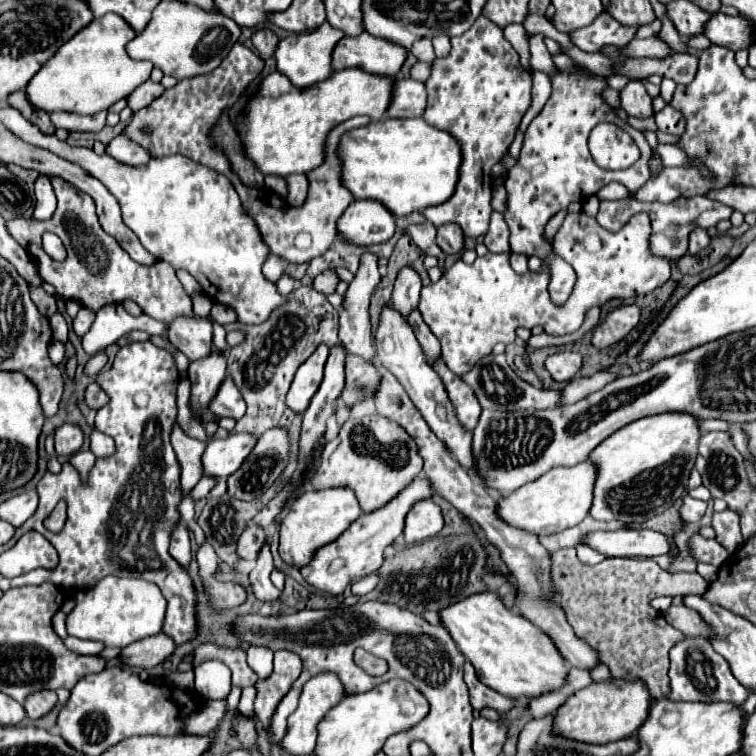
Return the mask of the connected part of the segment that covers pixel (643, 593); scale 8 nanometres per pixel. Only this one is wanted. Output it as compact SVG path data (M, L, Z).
M560 549L550 553L552 559L552 603L564 609L568 623L572 625L574 633L588 641L592 649L600 653L602 663L612 671L616 679L622 681L642 681L646 683L648 693L652 699L664 699L670 693L670 679L668 679L668 651L676 643L684 641L684 635L674 629L660 611L656 611L650 601L660 595L682 595L682 593L704 593L708 589L708 583L698 573L668 573L664 571L656 561L652 559L604 559L598 565L584 565L576 557L576 549Z

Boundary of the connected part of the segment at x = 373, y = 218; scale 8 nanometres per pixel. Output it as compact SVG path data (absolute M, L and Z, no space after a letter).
M352 201L338 219L338 235L348 245L370 247L394 235L394 217L376 201Z

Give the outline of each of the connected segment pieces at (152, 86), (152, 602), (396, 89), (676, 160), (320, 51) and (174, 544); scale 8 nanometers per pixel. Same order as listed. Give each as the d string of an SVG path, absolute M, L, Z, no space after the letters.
M144 81L142 85L138 85L128 97L126 97L126 101L128 101L128 107L132 109L132 111L136 111L136 109L142 109L144 105L150 105L160 93L164 91L164 87L160 85L160 83L152 83L152 81Z
M104 577L98 585L74 593L74 609L66 617L68 635L98 641L104 647L126 647L142 637L156 635L164 621L166 599L162 591L144 579L120 579L120 577Z
M414 79L394 81L392 99L386 109L386 117L420 117L426 105L424 85Z
M658 143L656 151L662 157L662 163L664 165L684 165L684 155L680 153L680 149L676 149L676 145Z
M328 23L320 25L318 29L314 29L310 33L290 33L288 37L280 39L276 45L276 51L274 51L276 69L282 75L286 75L290 79L290 83L296 87L308 87L318 81L324 81L332 73L330 53L342 37L344 37L344 33L340 33L340 29L332 29L332 25L328 25Z
M178 525L172 533L172 541L170 541L170 555L182 565L188 567L190 563L190 537L184 525Z

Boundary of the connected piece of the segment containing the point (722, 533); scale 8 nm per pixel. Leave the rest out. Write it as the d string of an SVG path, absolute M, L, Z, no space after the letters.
M726 509L722 513L712 515L712 529L716 531L716 541L732 555L740 545L744 543L740 525L738 525L738 515L732 509Z

